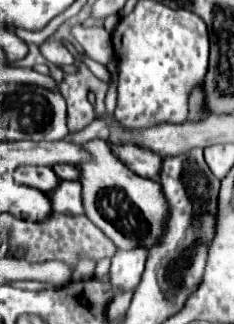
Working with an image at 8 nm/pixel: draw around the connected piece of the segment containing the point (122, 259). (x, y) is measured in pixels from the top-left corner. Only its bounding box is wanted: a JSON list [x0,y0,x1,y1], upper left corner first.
[112,246,148,292]

